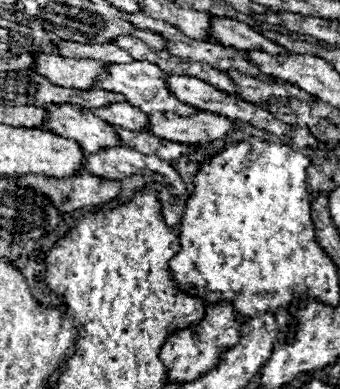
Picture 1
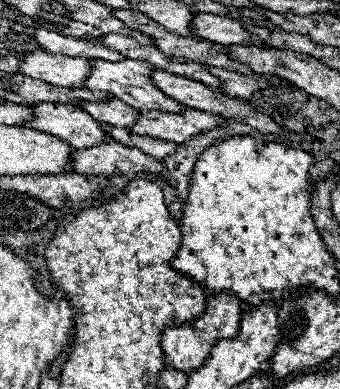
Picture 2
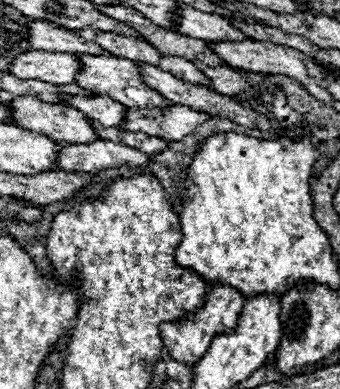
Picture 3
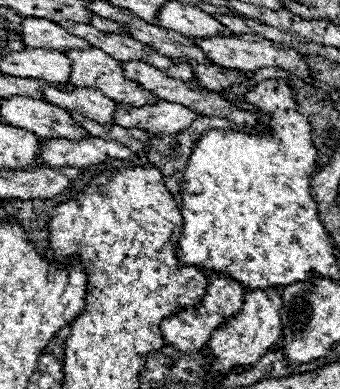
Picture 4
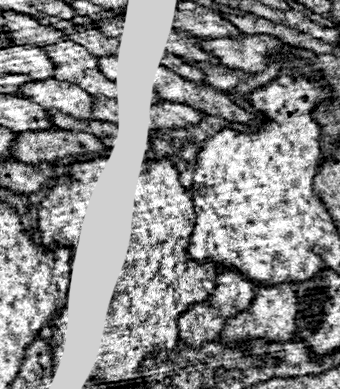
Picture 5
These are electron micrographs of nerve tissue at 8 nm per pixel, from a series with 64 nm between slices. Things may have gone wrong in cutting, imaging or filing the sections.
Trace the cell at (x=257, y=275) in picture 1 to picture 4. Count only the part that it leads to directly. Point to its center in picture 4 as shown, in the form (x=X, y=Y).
(x=248, y=212)

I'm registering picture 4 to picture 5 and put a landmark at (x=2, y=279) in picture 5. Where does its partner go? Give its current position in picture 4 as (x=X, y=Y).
(x=11, y=280)

